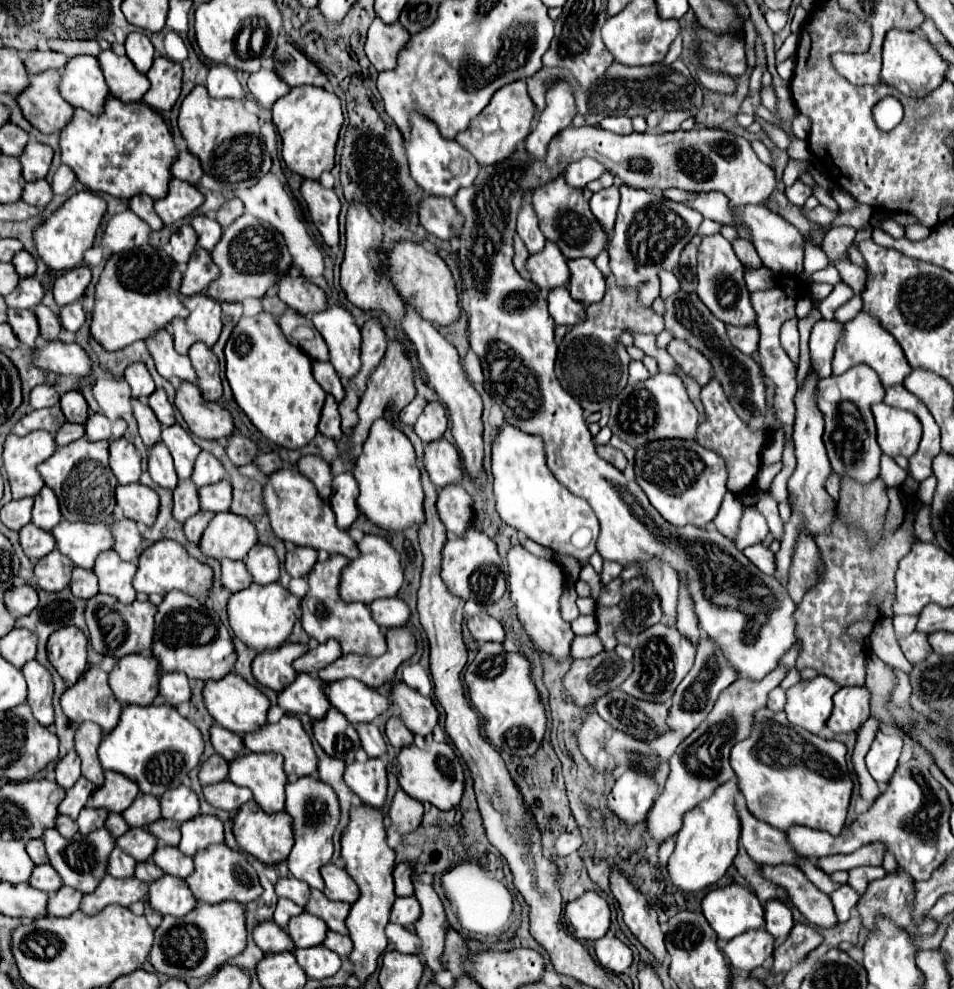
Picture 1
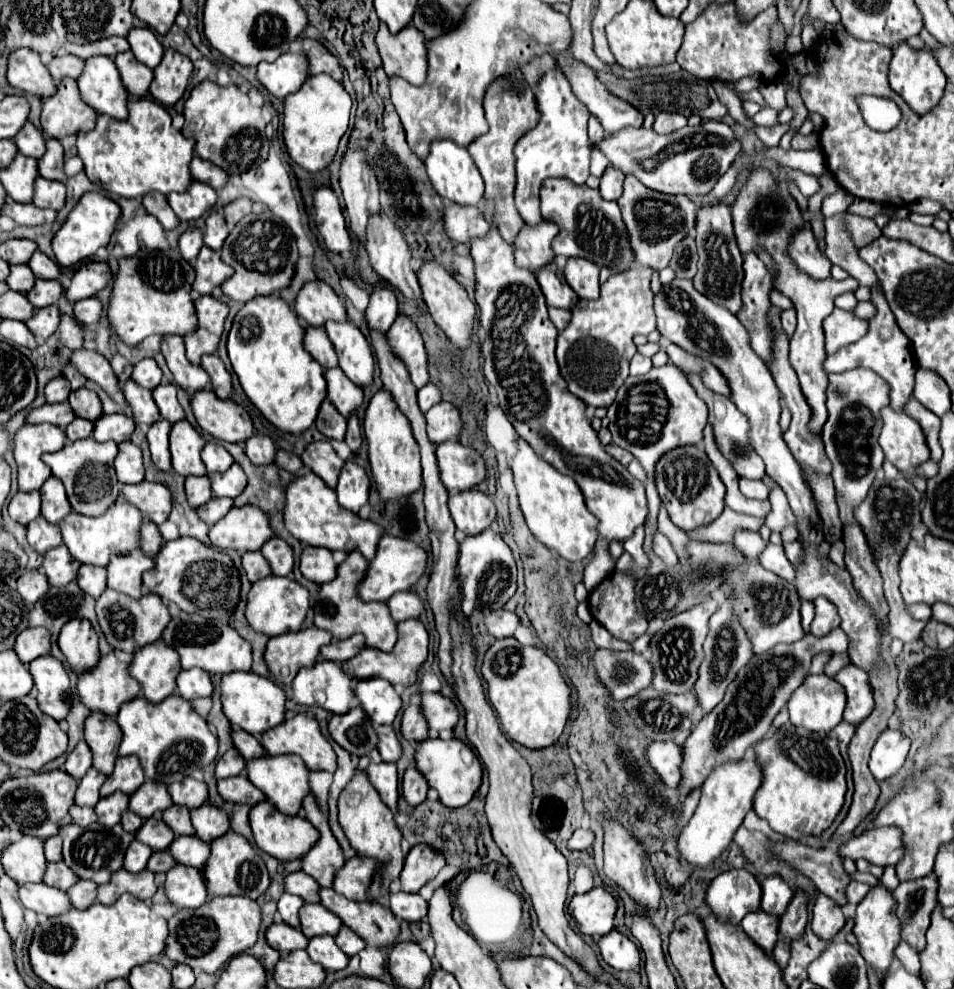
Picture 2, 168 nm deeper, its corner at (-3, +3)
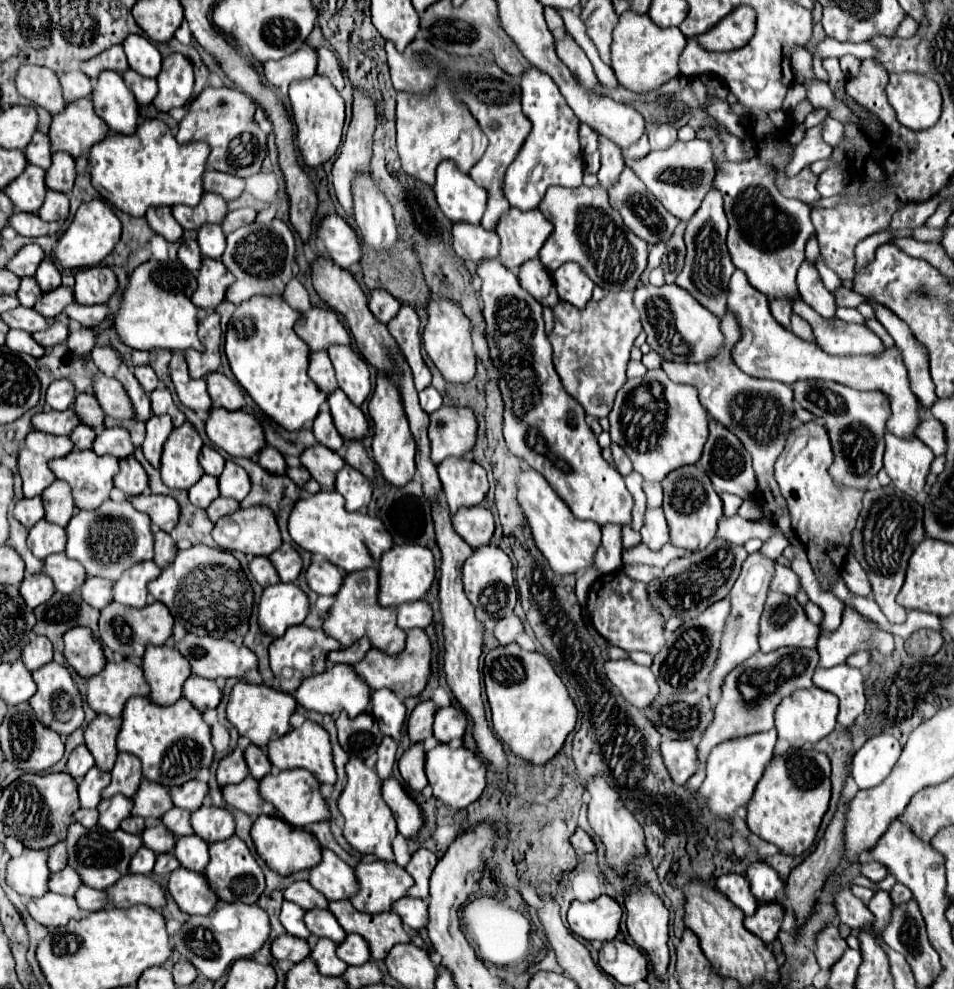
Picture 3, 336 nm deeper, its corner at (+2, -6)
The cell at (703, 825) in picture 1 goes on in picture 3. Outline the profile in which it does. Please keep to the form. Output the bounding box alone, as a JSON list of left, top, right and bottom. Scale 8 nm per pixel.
[700,729,776,819]

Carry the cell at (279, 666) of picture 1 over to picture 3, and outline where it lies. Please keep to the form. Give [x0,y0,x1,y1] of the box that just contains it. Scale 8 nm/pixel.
[270,623,340,693]

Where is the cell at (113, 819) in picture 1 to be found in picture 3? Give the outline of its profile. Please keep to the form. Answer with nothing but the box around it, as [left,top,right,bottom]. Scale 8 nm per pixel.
[120,817,144,835]

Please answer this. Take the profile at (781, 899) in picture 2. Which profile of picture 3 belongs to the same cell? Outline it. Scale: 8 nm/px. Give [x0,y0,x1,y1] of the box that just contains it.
[746,861,784,903]

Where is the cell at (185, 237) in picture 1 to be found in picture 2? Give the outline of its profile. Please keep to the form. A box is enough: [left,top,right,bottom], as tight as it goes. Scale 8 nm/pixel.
[179,228,203,260]

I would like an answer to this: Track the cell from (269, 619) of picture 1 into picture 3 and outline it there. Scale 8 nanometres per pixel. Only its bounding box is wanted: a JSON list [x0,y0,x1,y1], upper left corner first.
[258,583,308,637]

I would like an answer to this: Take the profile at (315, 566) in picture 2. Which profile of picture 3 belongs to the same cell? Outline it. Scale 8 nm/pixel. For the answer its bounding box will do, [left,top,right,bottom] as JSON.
[306,561,344,595]

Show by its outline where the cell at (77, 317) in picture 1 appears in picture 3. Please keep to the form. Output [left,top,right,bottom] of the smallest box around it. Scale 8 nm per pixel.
[66,303,108,327]

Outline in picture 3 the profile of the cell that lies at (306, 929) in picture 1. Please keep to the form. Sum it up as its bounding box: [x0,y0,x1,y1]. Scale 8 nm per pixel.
[304,909,346,943]

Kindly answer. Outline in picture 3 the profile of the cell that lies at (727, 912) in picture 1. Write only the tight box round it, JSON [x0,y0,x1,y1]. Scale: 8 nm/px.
[716,873,758,915]

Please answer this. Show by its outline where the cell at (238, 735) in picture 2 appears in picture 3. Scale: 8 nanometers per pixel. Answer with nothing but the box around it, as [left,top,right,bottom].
[244,743,272,781]

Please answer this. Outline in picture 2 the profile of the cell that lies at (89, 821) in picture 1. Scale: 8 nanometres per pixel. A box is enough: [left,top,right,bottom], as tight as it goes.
[95,794,129,828]

